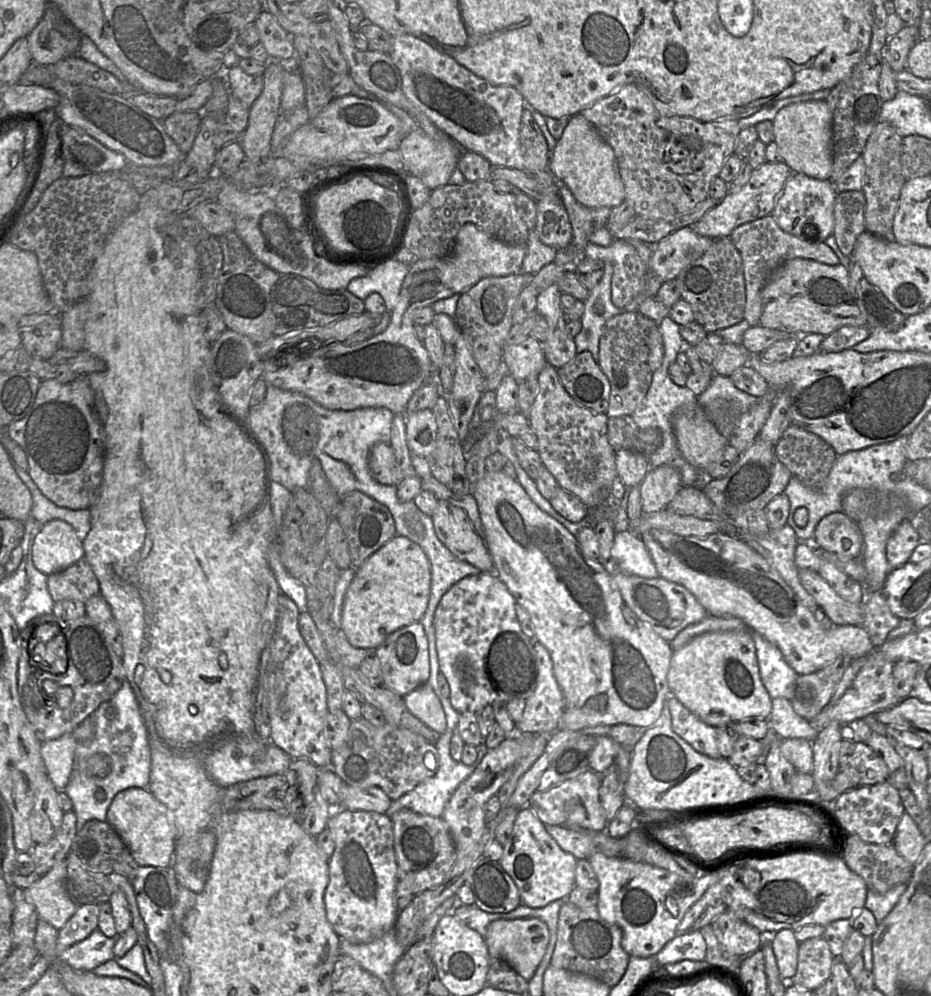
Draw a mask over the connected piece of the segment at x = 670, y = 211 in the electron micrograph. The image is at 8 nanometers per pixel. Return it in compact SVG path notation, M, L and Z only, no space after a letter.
M626 84L583 109L582 114L593 124L613 149L625 189L625 199L637 216L663 219L687 213L709 195L712 181L719 176L727 158L734 153L741 131L738 120L723 119L701 122L691 117L664 116L649 97L633 84Z

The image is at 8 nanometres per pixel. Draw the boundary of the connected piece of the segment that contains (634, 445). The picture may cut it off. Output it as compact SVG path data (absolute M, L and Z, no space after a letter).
M632 416L609 418L607 437L616 452L621 449L641 453L648 458L661 446L662 434L658 428L641 429Z

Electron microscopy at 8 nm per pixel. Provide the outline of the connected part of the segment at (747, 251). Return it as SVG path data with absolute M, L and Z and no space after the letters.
M772 215L738 226L732 231L729 238L742 258L746 289L744 320L751 327L760 324L763 310L762 290L765 284L772 273L784 262L794 258L805 258L827 265L838 265L840 263L837 255L824 242L807 241L783 231Z

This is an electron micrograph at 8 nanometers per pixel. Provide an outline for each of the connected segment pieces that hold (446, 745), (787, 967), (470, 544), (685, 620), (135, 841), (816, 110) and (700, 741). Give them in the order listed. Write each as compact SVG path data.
M447 723L446 730L438 737L435 745L439 753L440 765L435 775L421 782L413 790L402 795L400 798L392 800L389 808L385 812L388 817L391 818L395 812L404 808L410 809L422 815L441 817L444 808L454 791L474 772L476 767L487 754L487 751L489 751L482 743L476 746L478 748L478 756L472 765L466 765L461 761L455 761L450 754L450 741L454 731L455 730L448 730Z
M789 929L778 931L772 942L772 948L781 980L794 977L797 972L799 948L794 931Z
M438 500L431 519L438 539L454 556L481 572L493 572L493 560L485 541L463 509Z
M608 561L603 564L611 569L614 584L620 591L626 605L650 629L667 642L671 642L679 632L708 616L699 601L683 586L657 577L652 579L624 573Z
M131 787L117 793L106 821L116 830L139 866L169 868L177 839L174 819L168 808L148 788Z
M826 100L790 104L782 108L773 122L774 142L783 162L792 173L805 174L818 180L829 180L832 171L833 116Z
M670 692L667 701L672 730L695 751L713 759L720 758L716 728L699 719Z

